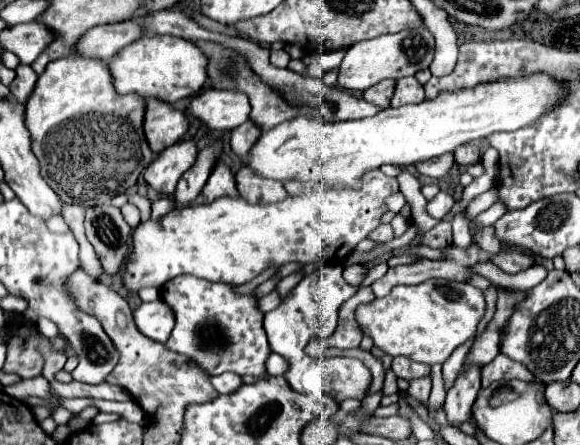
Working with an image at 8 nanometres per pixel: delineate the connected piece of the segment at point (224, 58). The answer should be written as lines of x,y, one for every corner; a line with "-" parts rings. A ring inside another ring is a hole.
197,40
193,42
207,58
207,82
211,88
217,90
237,90
237,92
245,92
251,104
251,120
255,120
255,124
261,126
261,130
273,128
275,124
281,124
283,120
291,120
299,114
309,114
311,108
309,106
291,106
287,104
287,100
283,100
283,96
279,96
279,92
275,88
269,88
269,84
265,84
251,68
247,58
243,58
241,54
237,54
235,50
225,48
223,44
215,44
209,40

